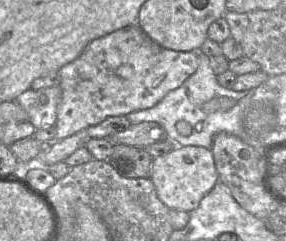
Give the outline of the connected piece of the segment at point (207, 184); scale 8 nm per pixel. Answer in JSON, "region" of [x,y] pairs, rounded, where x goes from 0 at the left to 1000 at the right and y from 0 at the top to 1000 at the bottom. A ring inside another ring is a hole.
{"region":[[[640,606],[535,660],[524,743],[552,822],[605,871],[668,880],[766,751],[745,639],[734,614]]]}

